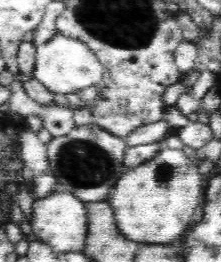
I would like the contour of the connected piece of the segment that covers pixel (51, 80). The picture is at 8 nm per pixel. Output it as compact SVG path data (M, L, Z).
M61 34L54 35L43 45L36 46L33 78L38 79L53 94L79 92L89 86L97 86L103 78L104 68L96 52L81 40Z

